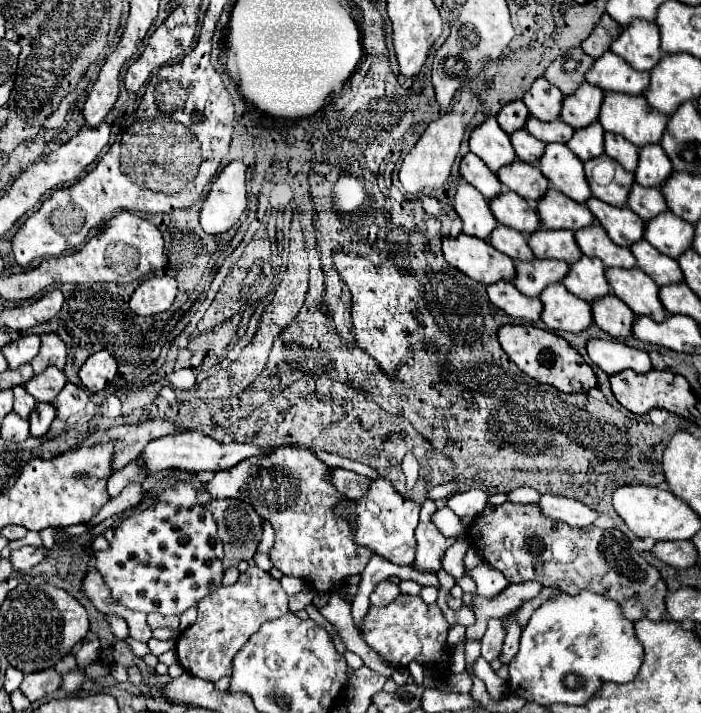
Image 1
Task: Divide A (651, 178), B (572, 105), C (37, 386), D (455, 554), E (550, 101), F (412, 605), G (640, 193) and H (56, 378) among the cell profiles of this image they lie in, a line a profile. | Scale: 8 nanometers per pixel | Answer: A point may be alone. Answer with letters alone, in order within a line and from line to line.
A
B
C H
D
E
F
G

